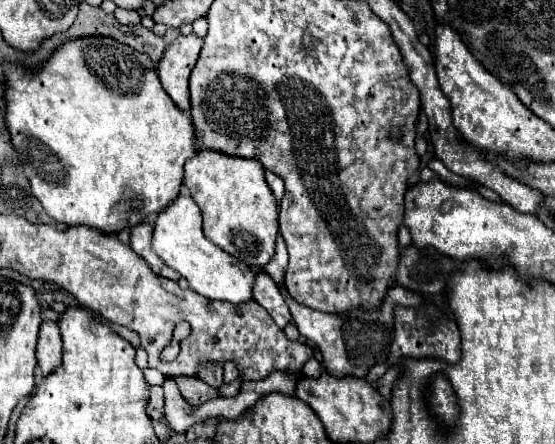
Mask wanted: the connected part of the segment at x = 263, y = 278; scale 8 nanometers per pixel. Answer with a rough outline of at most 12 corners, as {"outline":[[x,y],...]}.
{"outline":[[262,268],[254,282],[254,300],[284,328],[290,322],[276,282]]}

